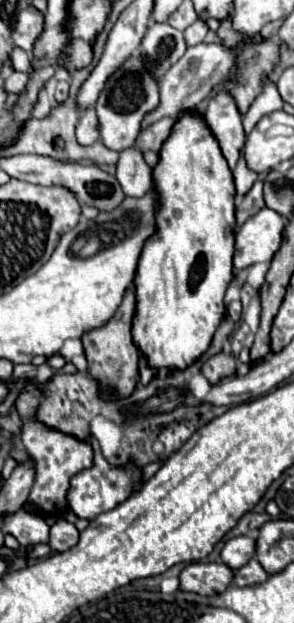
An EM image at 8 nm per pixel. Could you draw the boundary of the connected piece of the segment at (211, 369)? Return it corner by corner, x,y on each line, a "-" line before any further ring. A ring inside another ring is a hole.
217,354
213,358
209,358
203,368
201,368
203,376
209,380
209,384
217,384
217,380
221,380
221,376
237,376
235,372
235,358
231,354

